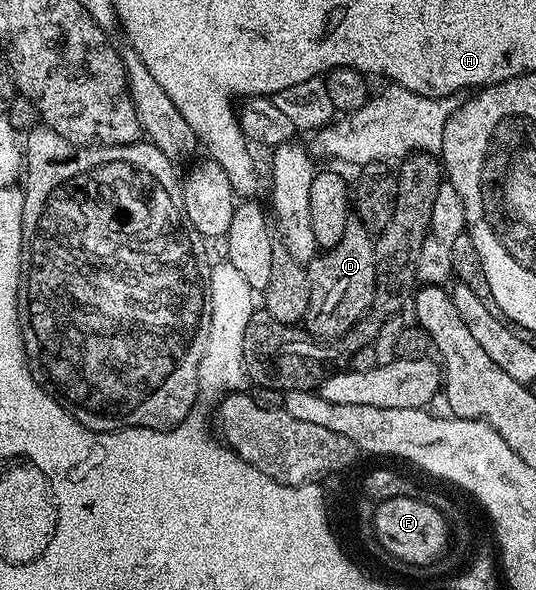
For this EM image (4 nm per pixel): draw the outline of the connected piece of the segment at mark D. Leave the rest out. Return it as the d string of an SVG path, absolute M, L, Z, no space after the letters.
M349 216L333 245L308 263L311 300L303 326L315 337L339 340L364 314L370 313L377 287L373 244L369 229L356 216Z

